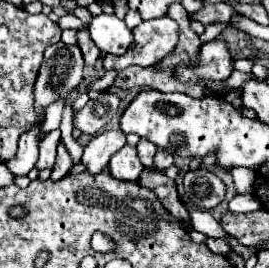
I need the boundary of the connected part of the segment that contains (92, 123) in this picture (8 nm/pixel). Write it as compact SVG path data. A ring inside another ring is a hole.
M101 93L99 99L91 99L81 111L73 113L73 127L79 129L81 133L95 135L99 133L111 117L119 111L119 97L111 93Z

